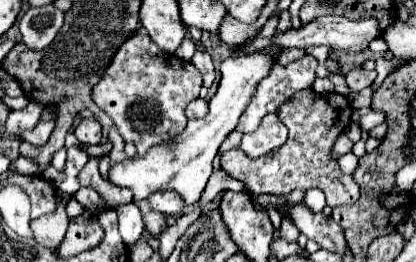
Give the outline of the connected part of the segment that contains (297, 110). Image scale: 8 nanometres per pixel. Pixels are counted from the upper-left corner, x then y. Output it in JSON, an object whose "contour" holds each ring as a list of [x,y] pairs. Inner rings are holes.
{"contour":[[[306,90],[304,94],[296,94],[284,106],[280,106],[278,116],[288,128],[288,140],[284,146],[272,150],[264,158],[244,158],[238,148],[232,148],[222,156],[222,168],[228,176],[240,180],[252,196],[260,194],[274,194],[286,196],[296,188],[320,188],[326,194],[326,202],[330,208],[342,204],[354,204],[360,198],[360,186],[354,182],[352,176],[342,174],[338,162],[330,158],[330,148],[336,138],[344,132],[350,122],[352,108],[348,100],[340,94],[314,94]]]}

